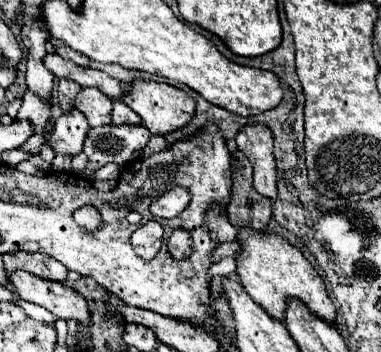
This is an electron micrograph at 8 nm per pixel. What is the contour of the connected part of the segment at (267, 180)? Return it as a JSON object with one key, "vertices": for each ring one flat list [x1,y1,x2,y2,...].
{"vertices":[[265,124,245,126,235,138,239,150,249,158,253,164,253,186,255,190,269,198,277,198,277,170,275,170,275,156,273,156,273,134]]}

